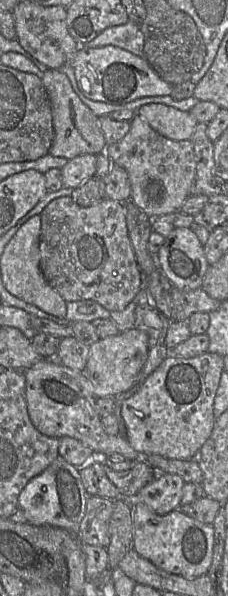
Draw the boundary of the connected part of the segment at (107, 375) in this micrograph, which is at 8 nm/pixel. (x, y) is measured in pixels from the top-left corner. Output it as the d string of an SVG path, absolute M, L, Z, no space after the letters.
M133 328L117 335L99 339L90 346L85 367L94 396L113 397L131 389L140 382L140 373L148 357L148 335L139 328Z

